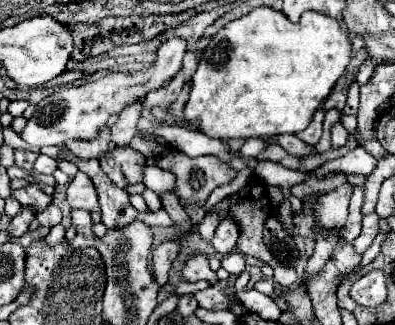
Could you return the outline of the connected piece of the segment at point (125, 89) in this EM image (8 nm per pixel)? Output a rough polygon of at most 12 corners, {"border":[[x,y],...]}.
{"border":[[169,38],[151,68],[109,72],[43,98],[21,138],[93,140],[127,104],[167,86],[187,44]]}

